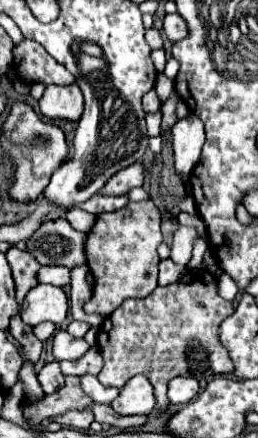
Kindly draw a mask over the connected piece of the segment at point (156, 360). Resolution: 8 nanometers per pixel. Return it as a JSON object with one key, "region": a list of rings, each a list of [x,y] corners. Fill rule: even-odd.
{"region":[[[192,269],[188,273],[200,273],[200,277],[182,277],[182,281],[156,287],[144,299],[124,301],[108,319],[100,325],[98,347],[104,353],[104,369],[98,379],[108,387],[122,387],[130,377],[142,373],[154,387],[160,409],[168,407],[166,385],[178,375],[208,379],[212,375],[228,375],[234,365],[228,351],[218,341],[218,325],[234,311],[230,301],[224,301],[216,293],[216,279],[204,269]]]}

